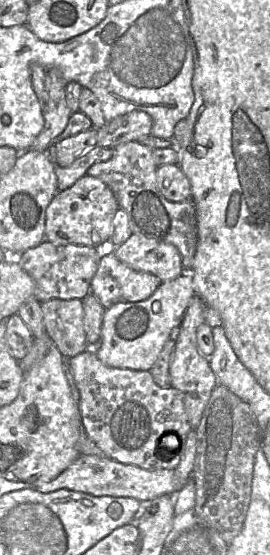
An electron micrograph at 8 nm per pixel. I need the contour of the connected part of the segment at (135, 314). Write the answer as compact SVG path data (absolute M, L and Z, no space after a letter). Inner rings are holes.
M184 272L173 280L162 282L146 300L119 302L112 305L104 312L100 341L94 349L96 356L109 367L149 371L167 340L176 340L186 309L195 294L192 277L189 272Z

